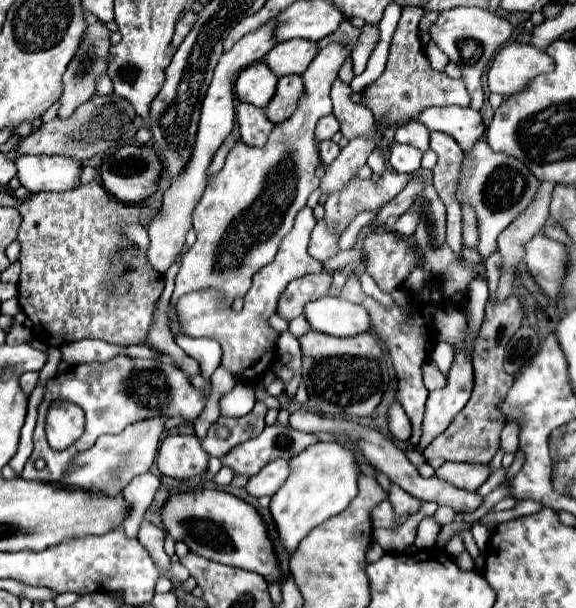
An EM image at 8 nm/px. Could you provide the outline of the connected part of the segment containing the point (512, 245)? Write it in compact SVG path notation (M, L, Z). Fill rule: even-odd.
M541 182L539 192L535 194L535 200L515 218L497 238L499 252L503 256L505 272L501 276L499 288L495 296L489 296L489 300L505 300L513 292L513 280L515 280L515 268L523 260L523 244L531 240L547 222L549 218L549 198L553 192L551 182Z

